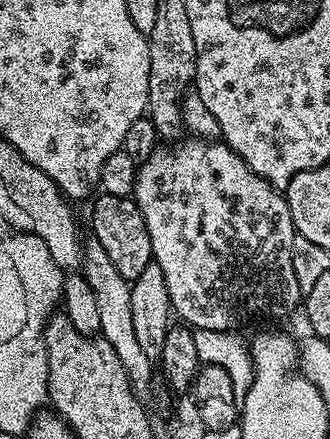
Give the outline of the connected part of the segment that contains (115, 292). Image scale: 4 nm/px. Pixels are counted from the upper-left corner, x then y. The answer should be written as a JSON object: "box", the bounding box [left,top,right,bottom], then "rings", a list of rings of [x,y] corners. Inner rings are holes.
{"box":[82,236,154,400],"rings":[[[91,236],[83,239],[84,261],[82,263],[82,273],[86,284],[90,284],[90,289],[94,292],[94,301],[98,304],[98,324],[100,325],[99,337],[105,338],[114,348],[114,353],[118,360],[122,360],[122,368],[126,368],[126,376],[130,380],[130,388],[136,397],[144,400],[152,390],[152,368],[154,372],[154,362],[142,352],[138,344],[138,339],[134,333],[134,319],[130,313],[130,292],[132,287],[122,275],[118,273],[118,268],[110,261],[110,256],[106,256],[106,251],[98,240]]]}

